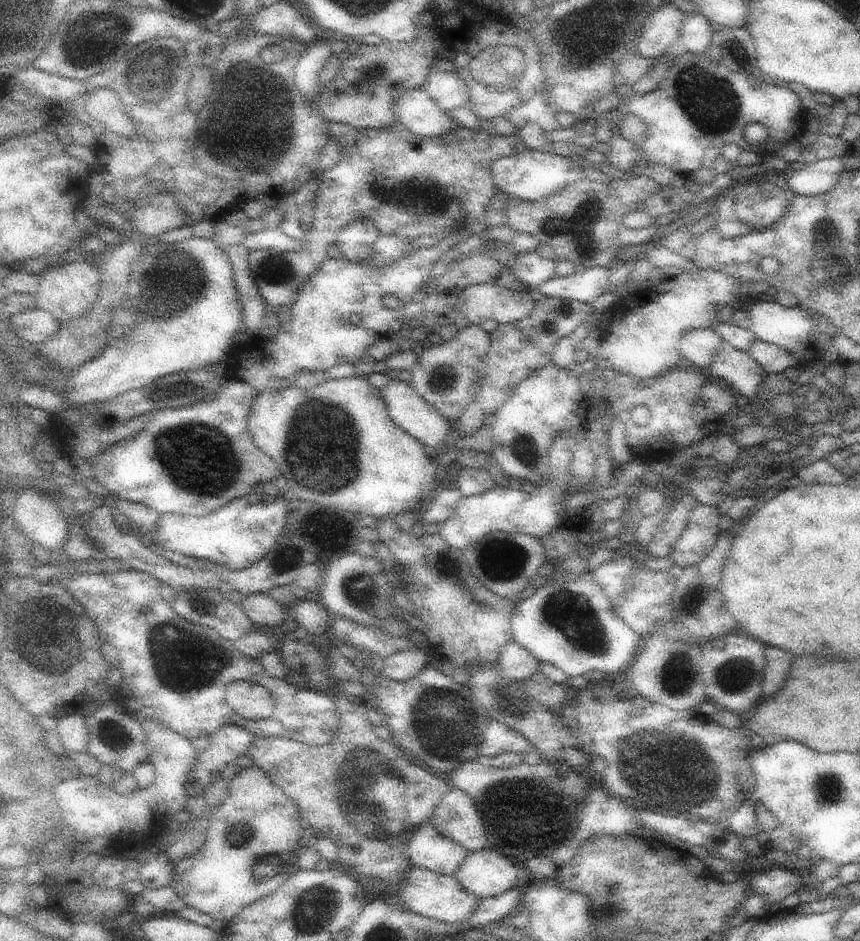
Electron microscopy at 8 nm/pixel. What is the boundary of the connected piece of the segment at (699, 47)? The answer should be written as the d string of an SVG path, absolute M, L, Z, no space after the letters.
M688 13L685 16L680 40L685 44L685 50L694 54L702 54L708 50L713 40L714 25L700 13Z

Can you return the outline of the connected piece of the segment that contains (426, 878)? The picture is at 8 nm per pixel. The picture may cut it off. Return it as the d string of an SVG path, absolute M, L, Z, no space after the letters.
M414 865L411 866L411 871L408 871L403 878L399 888L398 895L413 913L444 921L448 924L459 923L470 918L479 901L476 895L462 888L456 875L443 875Z

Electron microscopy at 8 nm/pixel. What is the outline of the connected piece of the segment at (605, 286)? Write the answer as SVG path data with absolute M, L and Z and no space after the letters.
M580 268L565 277L554 276L539 286L538 290L547 297L571 298L591 303L594 302L594 298L609 290L610 269L612 268Z

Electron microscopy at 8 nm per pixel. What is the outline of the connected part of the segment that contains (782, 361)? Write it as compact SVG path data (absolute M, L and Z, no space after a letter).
M756 339L747 351L768 374L783 373L786 368L797 366L797 358L794 354L768 341Z

